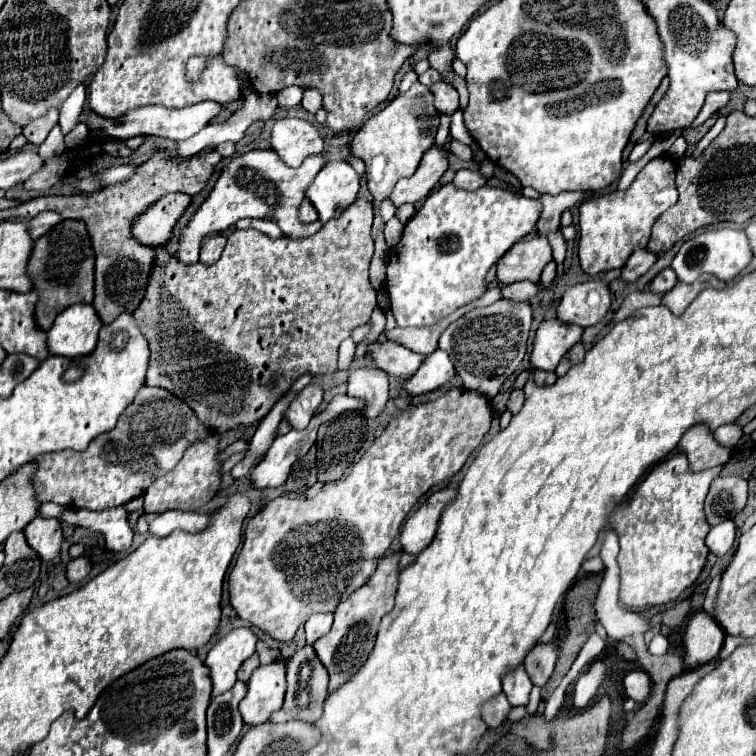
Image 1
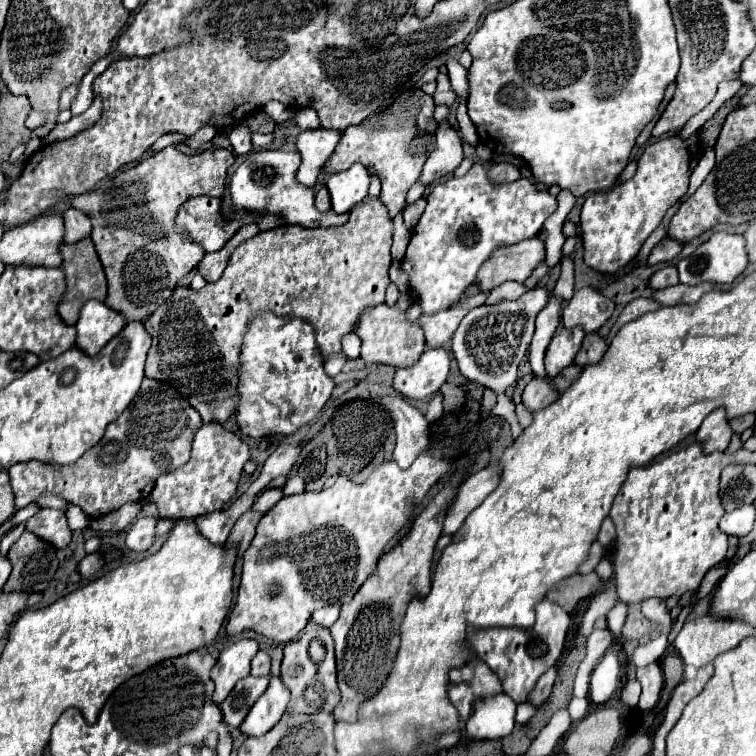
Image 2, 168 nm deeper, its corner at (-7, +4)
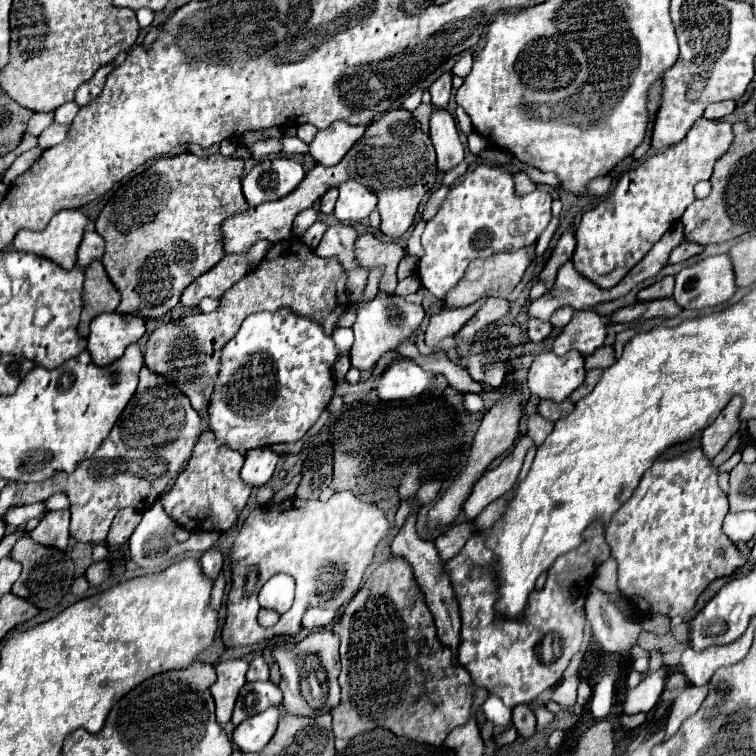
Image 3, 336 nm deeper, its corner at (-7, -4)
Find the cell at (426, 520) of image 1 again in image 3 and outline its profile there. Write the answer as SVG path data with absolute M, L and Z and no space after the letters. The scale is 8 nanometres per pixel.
M521 436L515 448L503 458L503 462L495 470L489 470L479 478L471 496L465 502L465 516L469 520L475 520L485 506L489 506L499 496L507 494L515 486L523 466L523 458L531 446L533 440L529 436Z

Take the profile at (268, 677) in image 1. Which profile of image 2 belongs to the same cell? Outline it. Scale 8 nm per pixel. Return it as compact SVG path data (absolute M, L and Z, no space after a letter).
M269 676L269 688L259 696L259 700L249 710L241 724L241 732L247 736L261 736L269 732L285 714L289 704L289 688L281 684L279 676Z

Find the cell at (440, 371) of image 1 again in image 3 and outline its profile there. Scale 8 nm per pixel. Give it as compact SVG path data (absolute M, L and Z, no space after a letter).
M399 360L391 364L377 386L377 394L381 400L407 400L415 398L429 388L433 374L425 372L413 360Z

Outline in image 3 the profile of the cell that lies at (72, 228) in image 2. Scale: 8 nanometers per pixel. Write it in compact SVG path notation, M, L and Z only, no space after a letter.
M85 232L85 238L79 246L79 260L81 268L87 268L93 260L101 260L105 254L105 242L97 232Z

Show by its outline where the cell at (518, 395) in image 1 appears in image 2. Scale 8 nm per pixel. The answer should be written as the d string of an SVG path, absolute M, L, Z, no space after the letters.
M533 378L523 390L523 404L527 410L537 412L557 400L557 390L551 388L547 378Z

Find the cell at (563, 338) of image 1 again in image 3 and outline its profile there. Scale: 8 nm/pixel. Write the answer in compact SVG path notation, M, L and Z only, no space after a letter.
M543 352L535 356L531 370L529 370L529 390L533 396L541 400L553 400L563 402L575 388L579 388L585 380L585 368L583 368L583 356L579 352L567 352L565 356L557 356L555 352Z

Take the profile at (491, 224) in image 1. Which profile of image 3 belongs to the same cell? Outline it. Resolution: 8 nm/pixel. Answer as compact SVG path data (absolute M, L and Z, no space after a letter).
M481 164L451 188L441 210L429 220L421 236L425 256L417 266L421 284L441 300L461 280L471 260L533 246L549 220L551 196L547 192L541 190L519 196L515 194L515 182L509 170L503 166Z

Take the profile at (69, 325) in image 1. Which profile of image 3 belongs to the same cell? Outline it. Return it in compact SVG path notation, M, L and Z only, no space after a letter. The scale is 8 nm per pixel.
M119 312L99 314L91 322L87 350L97 366L109 366L113 360L121 358L129 344L139 342L145 332L145 320L139 316Z

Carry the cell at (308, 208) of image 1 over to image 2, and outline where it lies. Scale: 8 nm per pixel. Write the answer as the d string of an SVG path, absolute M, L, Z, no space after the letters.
M321 186L321 188L317 190L317 194L315 194L315 206L317 206L317 210L321 210L321 212L329 212L329 210L331 210L329 192L327 192L325 186Z

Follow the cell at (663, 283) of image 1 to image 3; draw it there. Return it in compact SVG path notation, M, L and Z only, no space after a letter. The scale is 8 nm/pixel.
M665 276L663 280L639 290L637 298L641 302L649 302L649 300L657 300L657 298L669 298L673 294L673 284L675 284L675 278L673 276Z

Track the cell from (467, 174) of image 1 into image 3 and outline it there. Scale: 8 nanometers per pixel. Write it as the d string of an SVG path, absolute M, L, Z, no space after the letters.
M519 172L515 174L515 190L519 194L527 194L527 192L533 192L537 188L537 184L525 174L525 172Z

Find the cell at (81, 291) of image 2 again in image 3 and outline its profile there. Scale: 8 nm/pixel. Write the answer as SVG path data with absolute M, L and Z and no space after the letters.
M93 262L85 270L85 292L83 292L83 312L79 322L79 334L89 336L91 320L101 312L113 312L119 306L121 294L109 280L101 262Z

